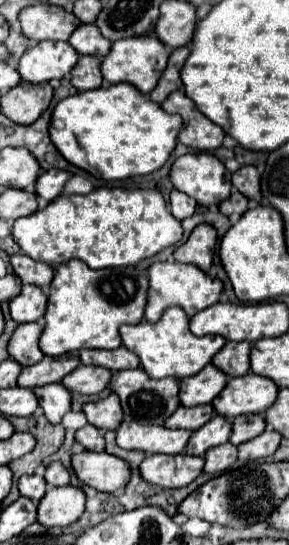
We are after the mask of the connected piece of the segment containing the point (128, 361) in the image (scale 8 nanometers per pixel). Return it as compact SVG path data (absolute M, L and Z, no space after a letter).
M119 346L117 350L83 350L79 354L81 364L89 366L103 366L111 372L119 370L131 370L139 366L139 360L133 352L129 352L125 346Z

